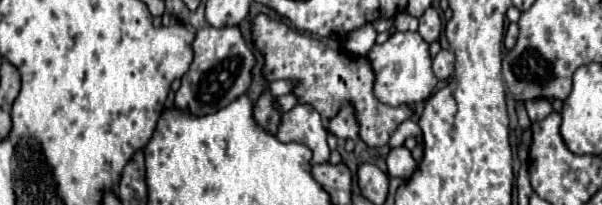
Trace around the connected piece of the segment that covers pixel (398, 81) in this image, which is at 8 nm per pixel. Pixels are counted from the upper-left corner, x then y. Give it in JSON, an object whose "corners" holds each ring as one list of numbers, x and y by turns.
{"corners":[[406,31,406,33,394,33,384,43,374,45,374,49,368,55,374,73,374,95,386,103,386,105,400,105,400,103,418,103,426,101,434,87,436,87,436,75,432,73,432,59,428,53,428,43,418,33]]}

